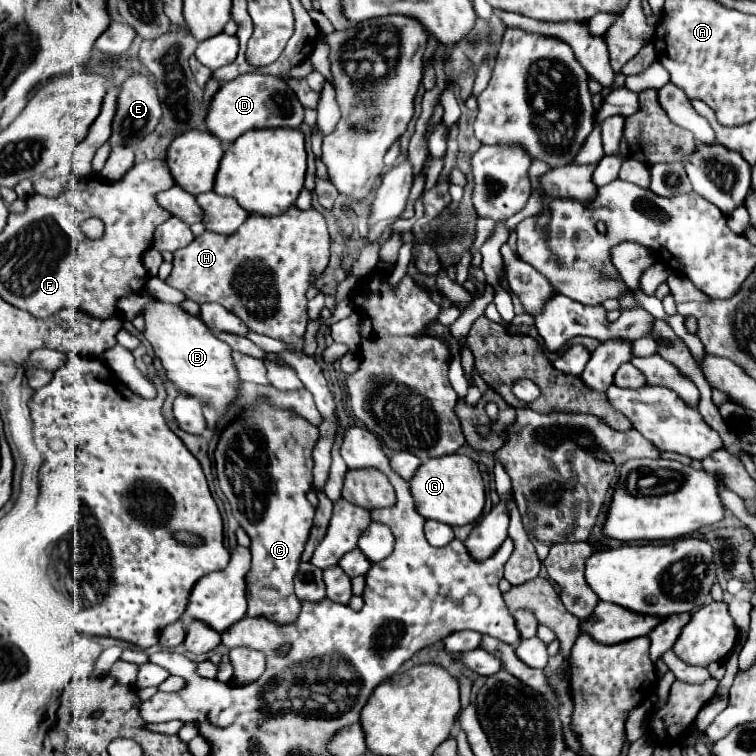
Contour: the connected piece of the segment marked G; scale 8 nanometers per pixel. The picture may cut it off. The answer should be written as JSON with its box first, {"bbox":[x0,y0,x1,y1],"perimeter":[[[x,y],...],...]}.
{"bbox":[409,455,485,527],"perimeter":[[[443,455],[437,459],[429,459],[419,465],[417,473],[409,481],[417,511],[423,519],[435,519],[441,523],[447,523],[451,527],[455,525],[469,525],[475,523],[485,505],[485,487],[479,473],[479,467],[473,459],[465,455]]]}

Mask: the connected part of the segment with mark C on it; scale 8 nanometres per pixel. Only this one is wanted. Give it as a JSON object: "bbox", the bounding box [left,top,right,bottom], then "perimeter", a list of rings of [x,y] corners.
{"bbox":[215,403,317,625],"perimeter":[[[261,403],[257,411],[249,409],[239,421],[231,423],[219,439],[215,449],[215,471],[219,485],[229,499],[233,509],[233,517],[251,537],[251,569],[247,573],[247,617],[265,617],[277,625],[291,625],[297,621],[301,611],[301,601],[293,593],[293,577],[301,563],[301,553],[309,537],[309,529],[313,525],[313,505],[307,501],[305,493],[313,485],[313,457],[311,449],[317,441],[317,427],[307,423],[303,417],[293,415],[283,409],[269,407]]]}

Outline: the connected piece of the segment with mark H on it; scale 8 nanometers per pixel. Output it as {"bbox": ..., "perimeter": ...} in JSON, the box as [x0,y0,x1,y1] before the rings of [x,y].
{"bbox":[167,205,331,349],"perimeter":[[[293,205],[279,217],[249,215],[247,221],[231,235],[217,235],[205,231],[201,237],[195,237],[187,247],[175,251],[173,271],[167,277],[167,283],[199,305],[209,301],[223,305],[255,333],[281,339],[301,349],[307,325],[307,289],[317,277],[321,277],[329,263],[329,243],[331,239],[325,217],[315,209],[301,211]]]}

